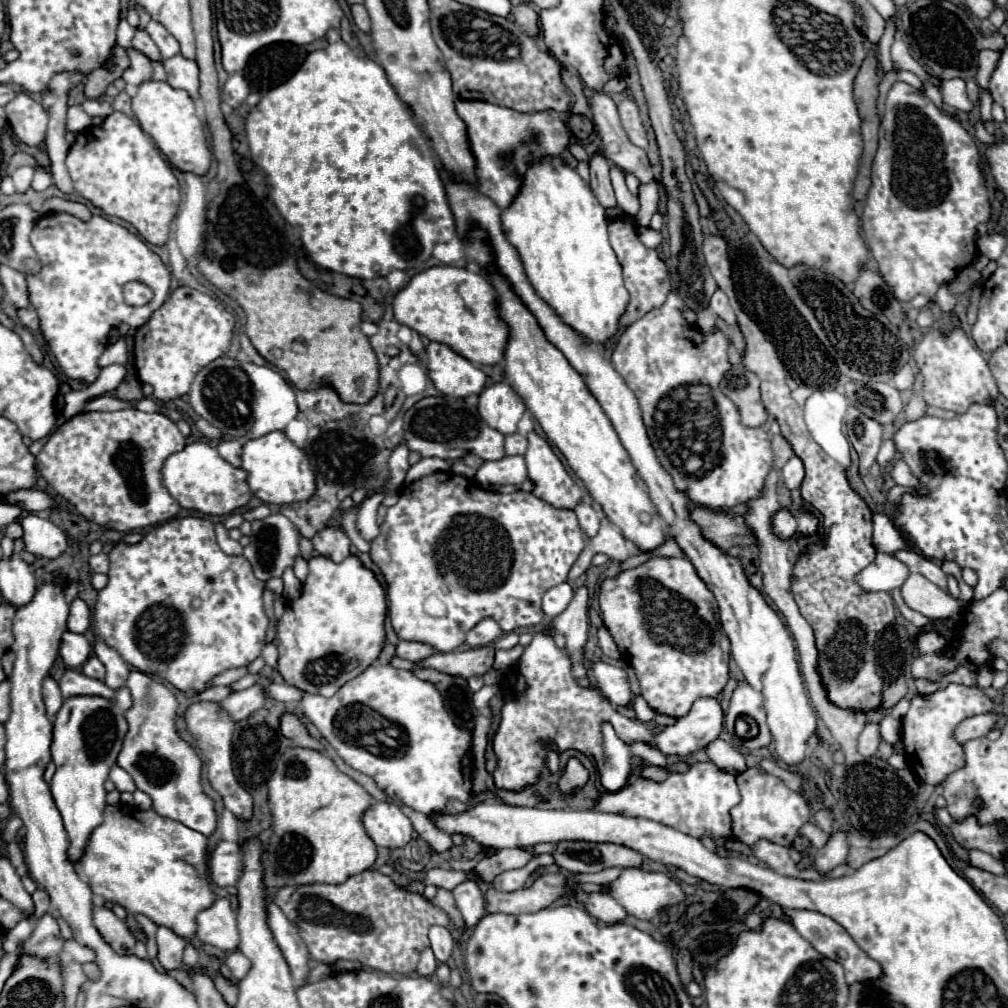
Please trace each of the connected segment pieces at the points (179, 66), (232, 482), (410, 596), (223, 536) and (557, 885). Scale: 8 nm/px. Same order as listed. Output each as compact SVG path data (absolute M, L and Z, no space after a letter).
M176 54L168 60L162 62L164 70L166 70L166 82L172 88L182 88L186 90L194 100L198 98L198 88L200 88L200 68L194 60L184 58L182 54Z
M192 442L184 450L172 454L162 466L162 484L182 508L212 516L232 514L234 510L244 508L252 496L246 482L246 472L230 466L226 460L222 460L216 448L206 442Z
M434 472L434 474L430 474L426 478L420 478L420 480L416 480L416 482L412 482L412 484L402 488L398 504L388 508L388 512L384 516L384 522L380 526L380 536L374 538L370 542L370 546L372 546L370 548L370 556L380 566L382 574L386 578L386 584L388 584L388 590L386 590L388 614L390 614L390 622L392 622L392 628L396 630L398 638L426 642L426 644L434 646L438 652L446 652L446 650L456 650L464 642L468 630L474 628L484 618L494 618L500 624L504 634L514 632L518 628L538 626L544 620L544 616L546 616L544 610L542 610L542 596L544 596L544 592L548 588L556 586L556 584L566 582L572 564L576 562L576 558L580 556L580 552L586 546L586 536L580 530L576 514L572 510L556 508L556 506L540 500L532 492L524 492L524 490L516 490L516 492L510 492L510 494L488 492L488 490L482 490L480 486L476 486L472 480L468 480L464 476L458 476L454 472Z
M218 522L218 544L220 544L220 548L222 548L226 554L242 554L240 542L232 540L232 538L228 536L228 530L226 530L224 524L220 524L220 522Z
M546 874L540 876L534 886L522 888L516 892L498 892L490 888L486 892L486 912L488 914L522 914L522 912L538 912L558 896L566 894L564 876L562 874Z

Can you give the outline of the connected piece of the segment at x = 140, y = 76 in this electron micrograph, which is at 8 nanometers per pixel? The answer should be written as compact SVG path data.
M128 48L126 50L128 58L130 58L130 66L124 70L122 78L126 80L126 84L142 84L146 80L152 78L152 64L150 64L150 58L146 54L142 54L140 50L136 48Z

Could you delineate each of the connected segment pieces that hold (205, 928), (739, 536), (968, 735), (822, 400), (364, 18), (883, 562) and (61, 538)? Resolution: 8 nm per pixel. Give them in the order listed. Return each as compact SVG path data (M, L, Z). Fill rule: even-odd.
M216 898L210 908L196 916L196 922L196 938L202 944L210 944L220 950L234 950L238 946L236 914L228 898Z
M694 508L690 520L696 522L702 530L702 536L720 550L730 550L736 544L754 544L754 536L744 524L736 524L730 514L714 514L708 508Z
M988 712L988 714L980 714L980 716L972 716L972 718L966 718L962 720L956 730L954 730L954 740L958 744L964 744L972 738L980 738L980 736L986 736L994 724L998 722L998 714L996 712Z
M816 390L804 404L804 420L812 438L844 470L850 468L850 444L842 434L848 398L836 390Z
M362 4L352 6L352 16L354 16L354 22L356 22L356 26L360 30L364 30L364 32L370 30L370 18L368 18L368 12L366 12L366 8Z
M876 554L876 560L856 574L856 582L864 592L892 592L906 580L906 566L890 554Z
M28 514L26 518L22 518L20 524L24 528L22 538L30 554L54 560L68 548L66 534L58 526L54 526L50 520L44 520L36 514Z

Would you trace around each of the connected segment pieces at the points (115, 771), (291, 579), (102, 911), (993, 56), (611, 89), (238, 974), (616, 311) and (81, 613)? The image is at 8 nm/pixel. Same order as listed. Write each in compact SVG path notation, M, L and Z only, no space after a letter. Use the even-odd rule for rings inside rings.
M118 764L112 766L112 770L110 770L110 780L116 784L116 788L118 788L120 792L134 792L134 790L136 790L136 784L134 784L134 780L130 778L130 774L128 774L126 770L122 770Z
M293 568L285 570L282 580L284 580L284 598L286 600L296 600L301 594L302 584L295 576Z
M104 906L94 908L94 926L118 954L134 952L136 938L130 934L126 922L122 922L112 910L108 910Z
M980 50L978 54L978 74L976 74L976 82L980 84L980 88L988 88L988 80L996 68L996 62L1000 58L1000 52L994 50Z
M614 76L614 78L610 78L610 80L602 86L602 90L606 90L606 94L624 92L624 90L626 90L626 80L624 80L624 78L620 78L620 76Z
M230 952L228 956L226 956L226 960L224 960L224 964L228 966L228 970L232 972L232 976L236 978L236 980L242 980L244 976L246 976L246 972L250 970L250 960L242 954L242 952Z
M558 158L546 160L540 166L532 166L526 172L520 194L516 196L512 206L502 212L502 230L506 234L506 240L518 250L524 272L536 294L562 318L566 326L578 332L586 342L600 346L618 336L620 318L628 308L630 294L624 286L622 266L608 242L606 210L574 168L558 162Z
M74 598L70 604L70 616L68 616L68 630L84 634L90 626L90 608L82 598Z

